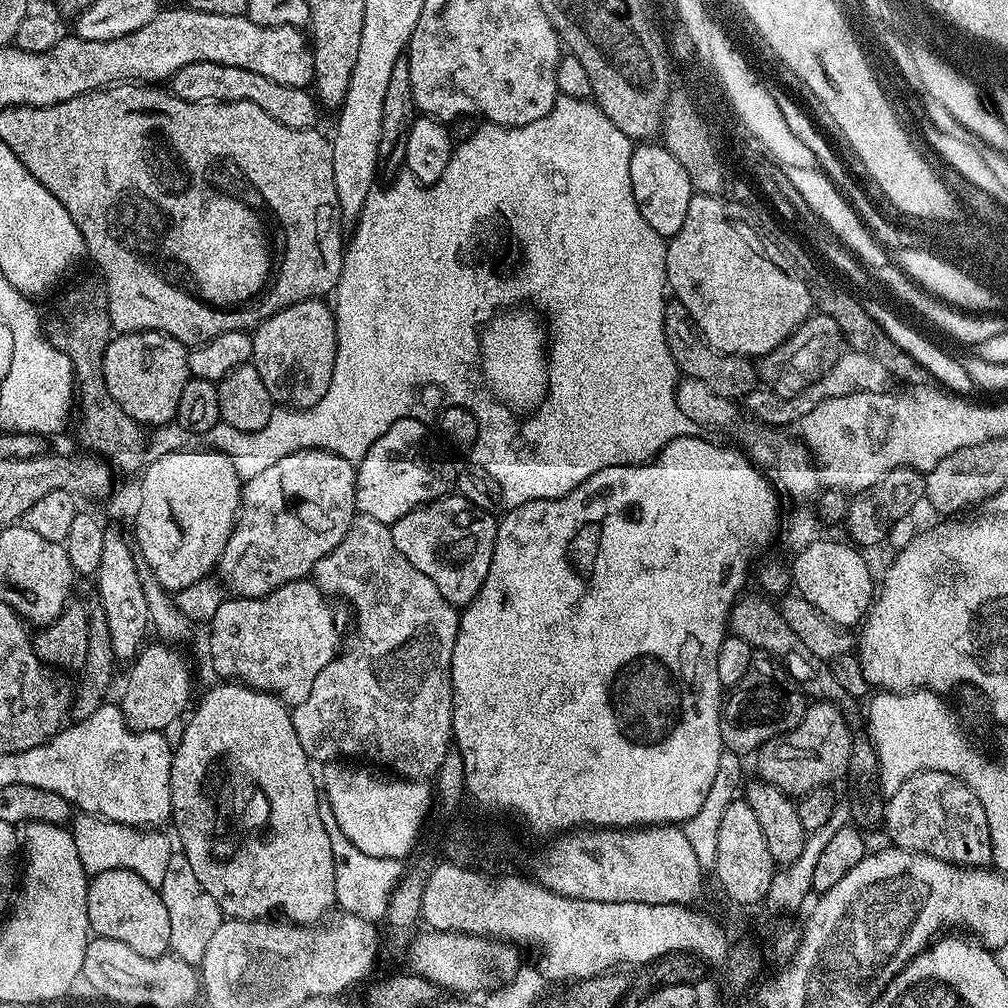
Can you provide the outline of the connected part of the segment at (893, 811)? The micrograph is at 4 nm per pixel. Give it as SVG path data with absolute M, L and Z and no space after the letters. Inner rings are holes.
M916 772L892 797L886 800L882 808L882 825L888 831L893 845L911 852L930 854L939 860L958 864L962 868L986 868L992 864L990 850L990 826L986 826L986 810L982 810L982 802L966 786L964 781L945 772Z

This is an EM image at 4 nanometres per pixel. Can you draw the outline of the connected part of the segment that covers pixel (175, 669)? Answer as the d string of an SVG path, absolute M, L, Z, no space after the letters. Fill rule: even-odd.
M163 642L155 643L141 647L136 659L131 661L129 668L132 669L124 684L124 697L118 700L126 713L129 728L135 732L164 732L180 715L183 717L189 711L192 672L180 650Z

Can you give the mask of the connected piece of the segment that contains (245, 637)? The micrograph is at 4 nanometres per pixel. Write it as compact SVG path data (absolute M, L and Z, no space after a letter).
M311 579L295 580L289 584L284 584L278 590L274 590L265 596L242 596L239 598L226 598L222 606L218 606L218 611L212 616L210 627L212 633L208 636L208 656L212 659L212 668L217 672L217 677L223 678L228 682L239 682L245 684L247 688L256 688L259 692L269 692L271 696L277 696L283 704L295 706L306 702L310 694L310 686L314 686L314 678L326 670L326 666L341 651L342 636L340 640L340 624L336 621L336 612L332 609L333 601L325 596L320 588Z

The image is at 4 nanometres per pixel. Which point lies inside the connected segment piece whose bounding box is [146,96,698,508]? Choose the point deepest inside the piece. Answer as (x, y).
(567, 362)

